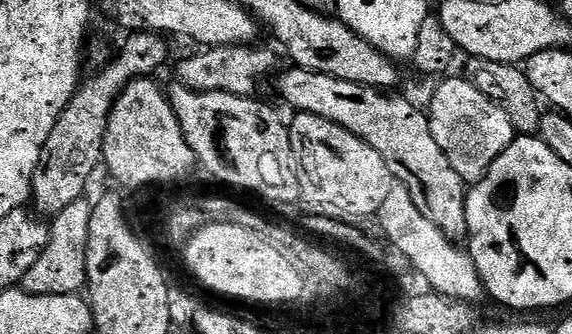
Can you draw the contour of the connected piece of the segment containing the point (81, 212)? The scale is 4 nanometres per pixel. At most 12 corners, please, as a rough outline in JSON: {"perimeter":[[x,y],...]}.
{"perimeter":[[83,196],[53,215],[40,260],[22,277],[36,296],[87,289],[88,224]]}

